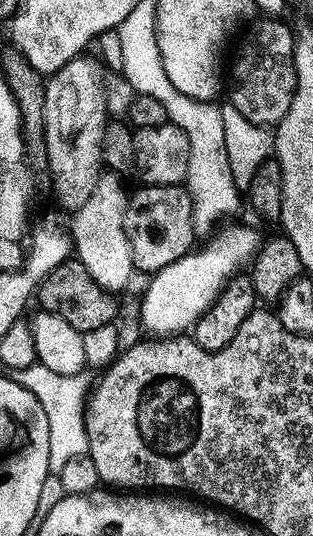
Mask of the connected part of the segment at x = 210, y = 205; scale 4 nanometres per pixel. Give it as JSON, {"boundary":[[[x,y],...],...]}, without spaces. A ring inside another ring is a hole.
{"boundary":[[[169,77],[163,78],[163,91],[150,91],[148,96],[161,101],[161,105],[165,105],[168,120],[189,137],[191,161],[185,186],[190,191],[191,198],[195,200],[195,230],[200,236],[210,236],[211,226],[218,219],[233,214],[239,207],[240,188],[235,182],[230,161],[227,159],[223,112],[218,106],[215,108],[214,102],[202,103],[185,97],[185,93],[177,93]]]}

